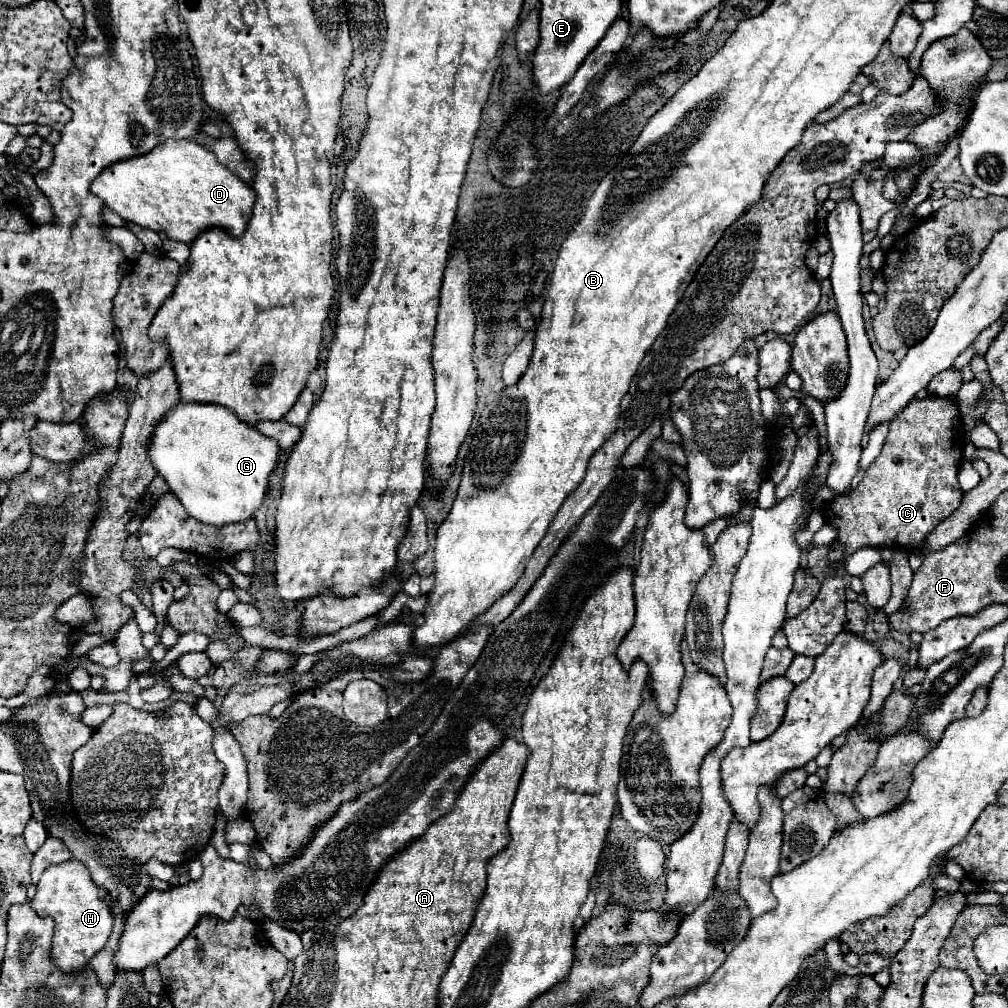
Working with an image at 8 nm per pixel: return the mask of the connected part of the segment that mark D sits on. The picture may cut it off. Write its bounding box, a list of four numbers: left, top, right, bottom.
[91,140,255,244]

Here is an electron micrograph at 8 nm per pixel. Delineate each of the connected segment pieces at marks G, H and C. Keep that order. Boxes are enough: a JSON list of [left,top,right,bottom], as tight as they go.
[[149,402,279,526],[31,860,111,972],[825,396,963,556]]

